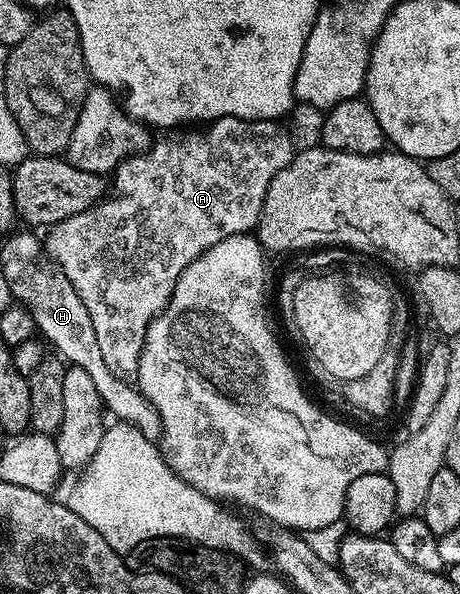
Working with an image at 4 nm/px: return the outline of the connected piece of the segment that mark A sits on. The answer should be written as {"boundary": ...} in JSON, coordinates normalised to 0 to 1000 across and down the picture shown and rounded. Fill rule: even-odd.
{"boundary":[[[474,197],[470,204],[452,204],[430,214],[407,214],[396,221],[372,221],[361,227],[346,229],[354,231],[339,229],[328,242],[309,258],[302,258],[302,271],[293,271],[293,332],[276,332],[276,338],[254,338],[243,330],[233,335],[233,352],[215,352],[215,359],[196,359],[189,352],[183,359],[146,365],[139,372],[109,380],[100,387],[102,399],[98,397],[104,431],[148,466],[150,476],[159,480],[161,490],[167,490],[167,497],[174,498],[178,510],[185,510],[187,522],[200,532],[213,582],[228,601],[230,616],[237,618],[239,625],[246,625],[246,631],[270,638],[291,636],[300,630],[311,579],[320,569],[324,551],[333,544],[333,537],[343,534],[367,510],[385,470],[393,470],[402,449],[411,449],[411,443],[426,439],[454,416],[480,409],[480,402],[498,402],[507,396],[524,396],[526,392],[543,394],[561,380],[587,305],[622,281],[637,263],[630,229],[624,226],[622,215],[593,204],[535,204],[513,197]]]}

